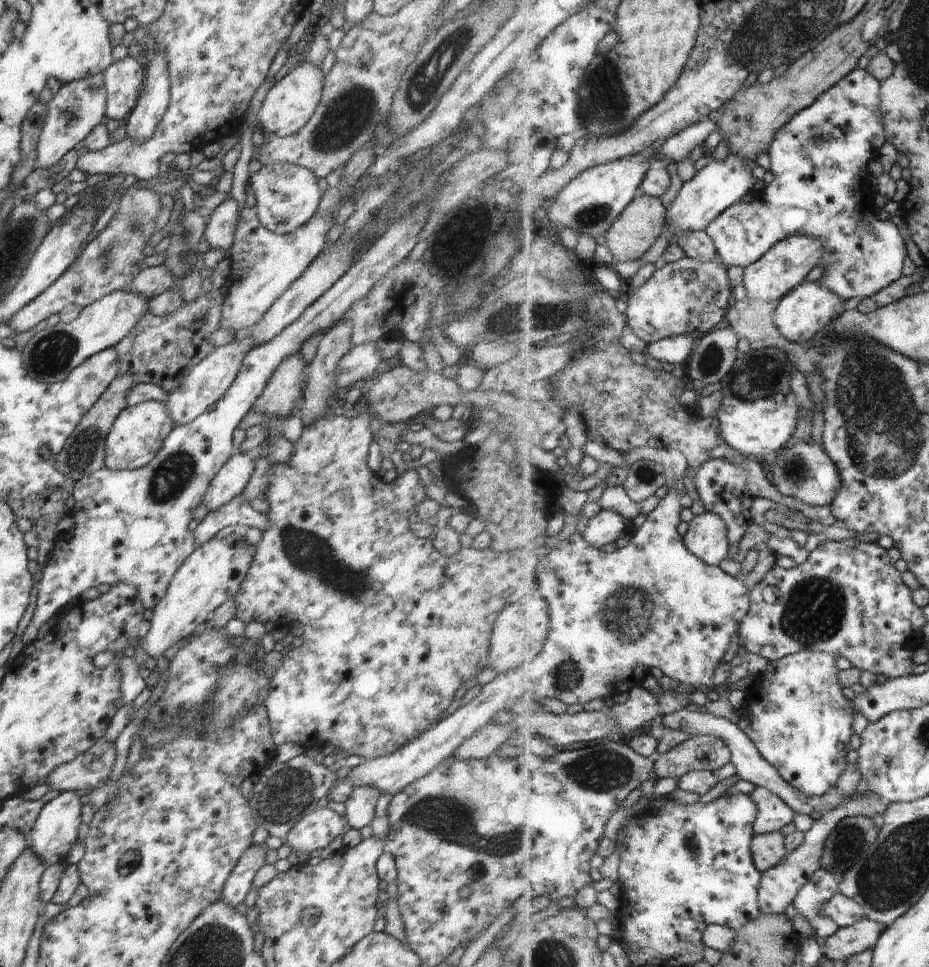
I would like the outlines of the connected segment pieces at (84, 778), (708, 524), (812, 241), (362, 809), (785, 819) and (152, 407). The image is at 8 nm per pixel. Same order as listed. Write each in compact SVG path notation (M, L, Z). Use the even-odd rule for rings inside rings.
M104 736L86 753L80 754L72 762L62 764L51 774L46 783L51 790L76 791L92 790L109 778L116 760L115 742Z
M706 510L689 524L689 531L684 537L688 550L708 562L710 566L719 566L720 562L728 560L734 553L728 538L728 524L716 512Z
M794 236L782 241L770 250L759 262L746 268L744 274L744 286L747 296L754 300L768 300L768 302L782 301L798 286L804 284L804 280L810 276L810 272L823 262L826 248L820 238L814 236Z
M356 786L344 804L346 824L350 829L361 830L371 824L380 792L374 786Z
M756 787L752 793L759 807L759 818L755 825L756 835L778 833L792 824L796 812L778 794L765 787Z
M147 401L141 404L128 405L116 416L112 430L106 434L104 440L104 467L108 470L122 471L138 469L146 466L156 457L168 434L172 432L174 424L166 412L166 406L159 401Z

